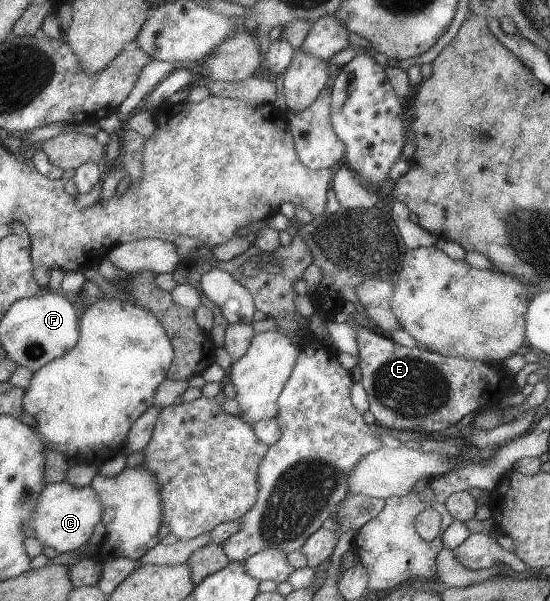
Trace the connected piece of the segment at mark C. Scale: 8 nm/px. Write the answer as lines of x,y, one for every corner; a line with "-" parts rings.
65,481
48,485
41,492
31,527
45,546
55,549
57,554
62,554
87,545
103,517
104,505
92,485
77,487

